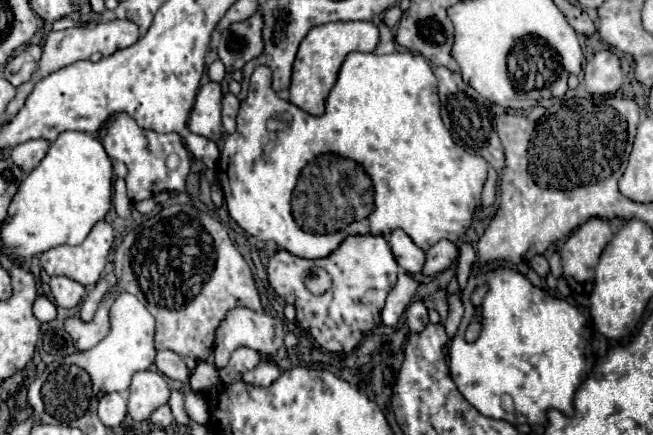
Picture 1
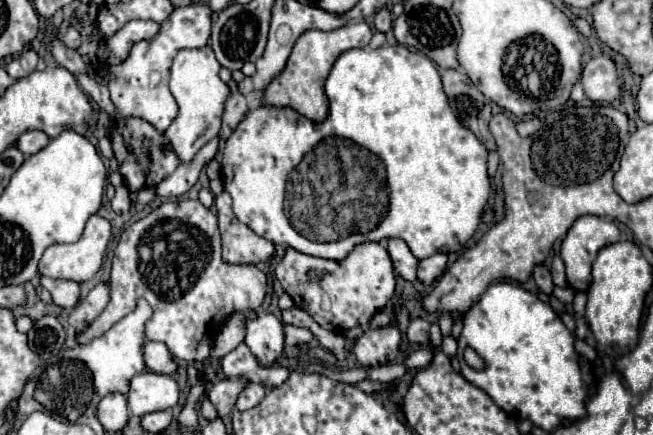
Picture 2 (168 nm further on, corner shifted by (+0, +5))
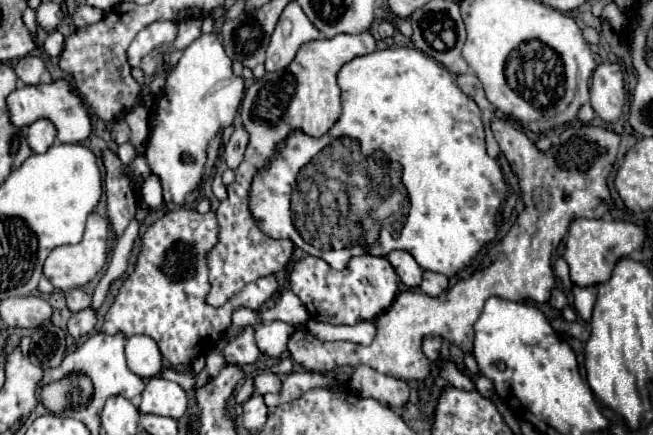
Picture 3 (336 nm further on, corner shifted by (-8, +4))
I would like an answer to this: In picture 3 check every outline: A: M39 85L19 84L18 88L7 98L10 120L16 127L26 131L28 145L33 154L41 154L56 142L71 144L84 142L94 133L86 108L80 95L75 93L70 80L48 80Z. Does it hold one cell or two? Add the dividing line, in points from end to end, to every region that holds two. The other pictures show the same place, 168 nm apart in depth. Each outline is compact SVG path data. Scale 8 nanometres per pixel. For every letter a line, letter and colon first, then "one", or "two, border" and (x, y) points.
A: two, border (25, 129), (37, 118), (46, 117), (55, 127), (57, 141)

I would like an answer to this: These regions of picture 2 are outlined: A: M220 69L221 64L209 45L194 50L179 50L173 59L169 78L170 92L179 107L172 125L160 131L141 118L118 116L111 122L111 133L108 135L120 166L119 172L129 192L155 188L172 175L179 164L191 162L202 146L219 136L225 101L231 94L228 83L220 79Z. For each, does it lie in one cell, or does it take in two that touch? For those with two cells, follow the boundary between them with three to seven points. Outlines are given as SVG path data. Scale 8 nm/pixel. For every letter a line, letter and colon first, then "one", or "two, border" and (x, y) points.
A: two, border (165, 131), (165, 137), (181, 162)

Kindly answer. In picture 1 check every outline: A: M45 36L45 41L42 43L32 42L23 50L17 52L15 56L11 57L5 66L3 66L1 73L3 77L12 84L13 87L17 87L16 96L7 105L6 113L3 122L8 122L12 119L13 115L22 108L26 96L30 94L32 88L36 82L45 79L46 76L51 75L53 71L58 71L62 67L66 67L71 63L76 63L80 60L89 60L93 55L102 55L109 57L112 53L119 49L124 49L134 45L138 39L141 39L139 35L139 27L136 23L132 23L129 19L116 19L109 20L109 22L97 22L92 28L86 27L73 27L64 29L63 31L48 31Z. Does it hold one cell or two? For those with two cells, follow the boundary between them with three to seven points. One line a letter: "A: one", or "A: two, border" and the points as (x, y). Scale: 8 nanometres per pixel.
A: two, border (42, 43), (37, 69), (28, 81), (23, 82), (17, 88)

